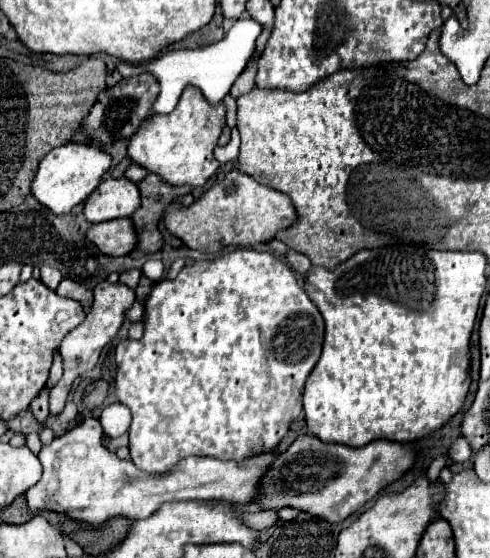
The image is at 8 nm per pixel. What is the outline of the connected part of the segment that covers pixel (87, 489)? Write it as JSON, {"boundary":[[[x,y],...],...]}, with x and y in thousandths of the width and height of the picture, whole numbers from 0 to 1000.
{"boundary":[[[190,742],[173,746],[165,763],[92,796],[80,810],[88,832],[84,860],[51,882],[63,914],[108,914],[149,932],[206,939],[218,928],[251,925],[263,932],[308,925],[333,900],[365,896],[455,896],[504,903],[516,896],[524,864],[557,828],[557,814],[533,814],[496,832],[471,832],[447,821],[373,821],[337,849],[304,849],[276,839],[267,824],[247,824],[210,799],[210,767]]]}

